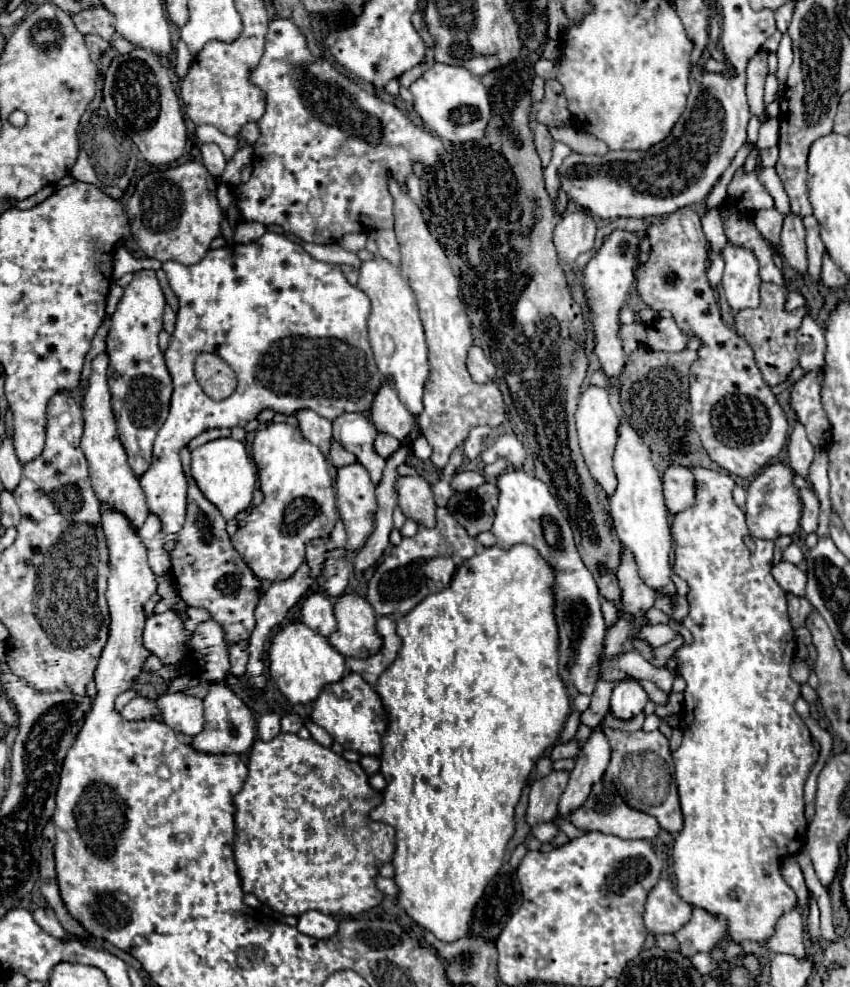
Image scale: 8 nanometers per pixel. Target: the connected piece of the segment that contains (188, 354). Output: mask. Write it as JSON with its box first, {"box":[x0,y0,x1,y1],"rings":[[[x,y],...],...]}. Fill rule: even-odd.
{"box":[141,231,378,551],"rings":[[[267,231],[253,243],[211,249],[199,263],[189,267],[177,261],[165,261],[163,271],[179,299],[175,331],[171,333],[165,351],[165,363],[173,381],[173,397],[169,417],[155,439],[151,467],[141,477],[141,483],[149,511],[157,513],[163,521],[163,529],[167,531],[167,551],[171,551],[175,531],[179,531],[185,519],[187,479],[181,469],[179,451],[195,435],[213,427],[245,427],[245,423],[255,419],[265,407],[285,415],[309,407],[329,421],[345,411],[361,413],[363,407],[359,395],[373,395],[371,371],[378,371],[378,368],[367,341],[367,317],[371,309],[367,295],[347,283],[339,265],[313,259],[299,241]],[[199,353],[215,353],[235,371],[237,389],[227,399],[213,401],[203,393],[193,373]]]}

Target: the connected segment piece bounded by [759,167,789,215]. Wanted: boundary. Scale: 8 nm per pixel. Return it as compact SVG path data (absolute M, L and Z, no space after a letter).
M767 167L767 169L759 171L759 181L761 181L763 187L767 189L767 193L773 197L775 209L777 209L781 215L787 215L787 211L789 211L789 199L787 199L787 193L785 193L783 183L781 183L781 179L777 177L775 169L773 169L773 167Z

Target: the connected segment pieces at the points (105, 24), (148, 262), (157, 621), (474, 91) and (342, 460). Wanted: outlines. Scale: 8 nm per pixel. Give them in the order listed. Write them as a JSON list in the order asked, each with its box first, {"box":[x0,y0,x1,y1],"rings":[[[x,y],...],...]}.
[{"box":[73,7,115,41],"rings":[[[97,7],[97,9],[91,9],[91,11],[81,11],[79,15],[73,15],[73,21],[83,35],[95,33],[95,35],[103,37],[105,41],[111,41],[115,37],[113,15],[105,7]]]},{"box":[113,249,161,279],"rings":[[[119,249],[115,253],[115,267],[113,267],[113,279],[123,277],[125,273],[135,273],[141,269],[161,269],[161,263],[157,259],[147,259],[147,257],[133,257],[127,249]]]},{"box":[143,611,203,685],"rings":[[[173,611],[155,613],[145,621],[143,647],[157,655],[163,665],[177,667],[189,677],[189,685],[197,685],[203,679],[203,657],[191,649],[193,633],[185,629],[181,619]]]},{"box":[409,63,491,143],"rings":[[[435,63],[423,77],[411,83],[409,91],[413,93],[413,111],[421,117],[423,127],[433,135],[451,143],[477,141],[483,137],[491,115],[487,89],[483,87],[481,79],[471,75],[465,67]]]},{"box":[329,439,357,467],"rings":[[[331,439],[331,449],[329,449],[329,459],[333,463],[333,467],[343,467],[347,463],[357,461],[353,453],[349,453],[347,449],[343,449],[335,439]]]}]

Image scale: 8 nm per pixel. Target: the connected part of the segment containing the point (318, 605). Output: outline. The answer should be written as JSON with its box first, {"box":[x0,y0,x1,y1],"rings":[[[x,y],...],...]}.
{"box":[301,593,335,635],"rings":[[[311,593],[301,601],[301,619],[311,629],[317,629],[321,635],[329,635],[335,631],[335,617],[333,617],[333,603],[323,593]]]}

